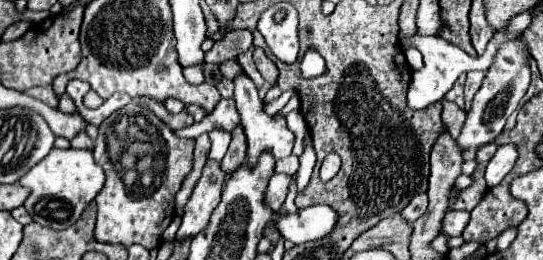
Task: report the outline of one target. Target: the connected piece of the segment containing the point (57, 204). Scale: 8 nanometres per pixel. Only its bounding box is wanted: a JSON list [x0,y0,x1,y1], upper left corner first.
[19,148,105,230]

